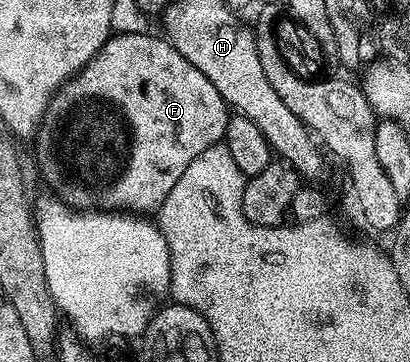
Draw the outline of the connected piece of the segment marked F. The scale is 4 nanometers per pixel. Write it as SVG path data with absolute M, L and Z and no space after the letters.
M145 31L111 35L81 72L55 92L42 117L36 133L38 164L43 178L55 188L51 189L71 209L157 213L192 158L204 154L208 146L223 143L228 119L225 98L169 40L146 35Z

